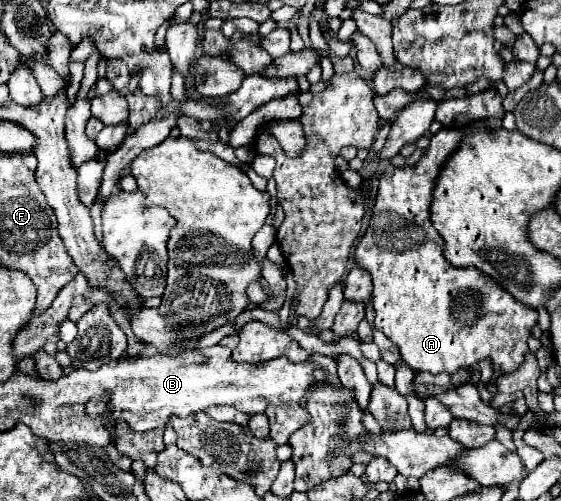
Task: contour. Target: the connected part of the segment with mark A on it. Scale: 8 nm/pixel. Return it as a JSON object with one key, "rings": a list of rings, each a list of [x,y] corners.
{"rings":[[[442,129],[440,133],[432,135],[428,149],[414,167],[388,165],[382,171],[370,225],[354,251],[354,259],[370,273],[374,281],[374,327],[382,331],[394,345],[398,345],[402,359],[412,369],[430,371],[432,375],[452,375],[460,367],[472,367],[480,359],[492,359],[496,373],[512,373],[528,353],[526,339],[530,337],[530,327],[536,325],[538,313],[518,303],[486,273],[478,269],[456,269],[450,265],[442,255],[442,237],[438,231],[434,231],[430,221],[430,203],[436,177],[442,169],[442,163],[458,147],[464,131],[466,129]]]}

